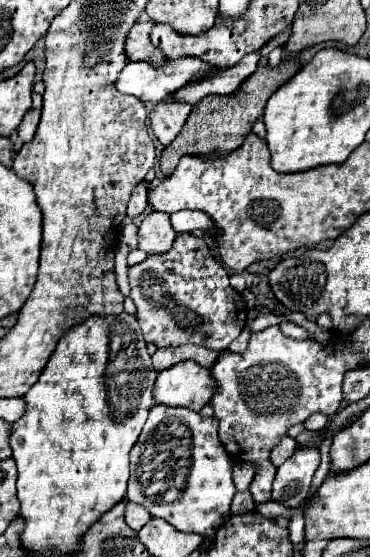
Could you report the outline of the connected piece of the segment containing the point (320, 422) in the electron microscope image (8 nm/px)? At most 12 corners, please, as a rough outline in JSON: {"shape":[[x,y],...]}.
{"shape":[[322,413],[310,415],[304,421],[306,430],[322,431],[327,425],[328,417]]}

